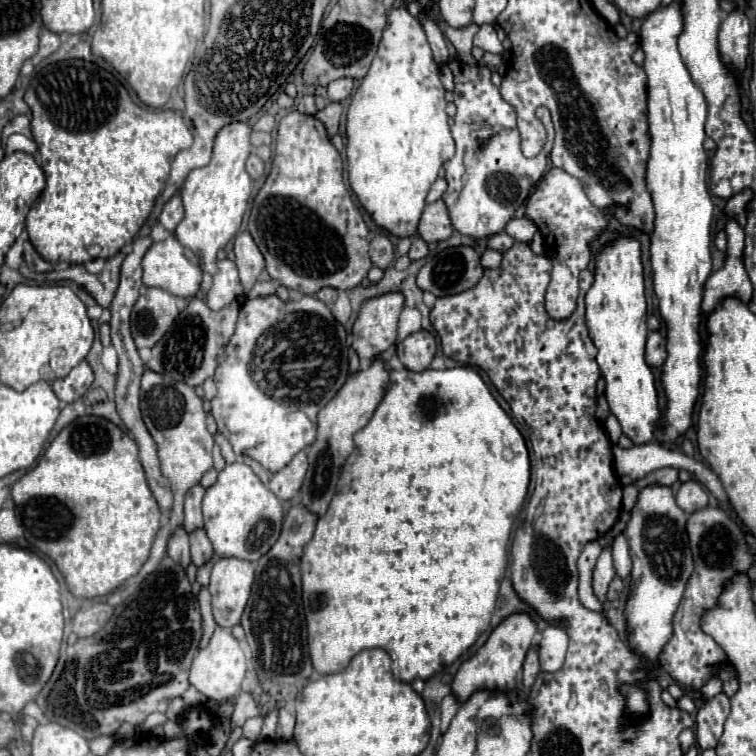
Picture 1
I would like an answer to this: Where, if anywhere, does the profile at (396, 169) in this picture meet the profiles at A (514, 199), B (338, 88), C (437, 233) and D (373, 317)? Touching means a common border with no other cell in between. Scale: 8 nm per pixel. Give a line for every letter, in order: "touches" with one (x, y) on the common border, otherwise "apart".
A: touches (455, 146)
B: touches (352, 92)
C: touches (420, 218)
D: apart

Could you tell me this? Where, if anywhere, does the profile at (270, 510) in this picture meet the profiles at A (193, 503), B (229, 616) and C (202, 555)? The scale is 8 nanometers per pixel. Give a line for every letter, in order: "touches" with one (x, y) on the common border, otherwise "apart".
A: touches (201, 510)
B: touches (236, 557)
C: touches (210, 543)

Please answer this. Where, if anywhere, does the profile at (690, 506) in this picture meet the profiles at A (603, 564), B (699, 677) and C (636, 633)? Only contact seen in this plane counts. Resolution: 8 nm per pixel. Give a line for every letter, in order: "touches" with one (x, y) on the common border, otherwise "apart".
A: apart
B: touches (699, 508)
C: touches (678, 504)

